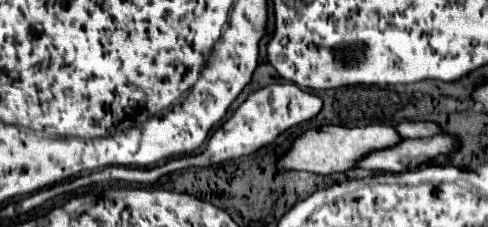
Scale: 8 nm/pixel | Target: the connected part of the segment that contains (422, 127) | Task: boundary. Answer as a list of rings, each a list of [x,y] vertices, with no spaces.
[[[402,122],[398,132],[402,132],[402,138],[430,138],[442,134],[442,128],[436,122]]]

